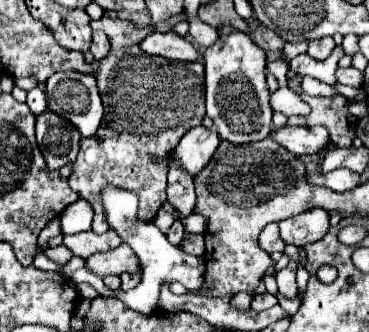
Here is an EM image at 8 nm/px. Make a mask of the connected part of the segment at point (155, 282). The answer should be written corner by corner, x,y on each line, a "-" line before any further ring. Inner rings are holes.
105,187
103,191
103,205
105,205
105,215
107,215
107,223
113,231
119,233
119,237
135,251
135,255
139,257
139,263
141,263
141,281
137,287
129,289
129,291
123,291
118,289
112,291
104,285
102,279
97,277
93,272
85,269
85,267
78,269
72,275
71,280
75,284
88,283
95,288
103,296
113,296
117,299
121,299
127,307
131,307
133,311
137,313
143,313
143,315
151,315
153,311
159,310
158,300
160,290
165,283
183,283
189,291
197,291
201,285
203,285
203,271
205,271
205,263
201,257
195,257
195,255
189,255
185,253
181,247
177,245
171,245
167,241
167,237
159,231
159,227
155,223
143,223
137,219
135,211
137,207
131,205
131,207
125,207
125,203
119,203
119,191
123,189
117,189
117,187

